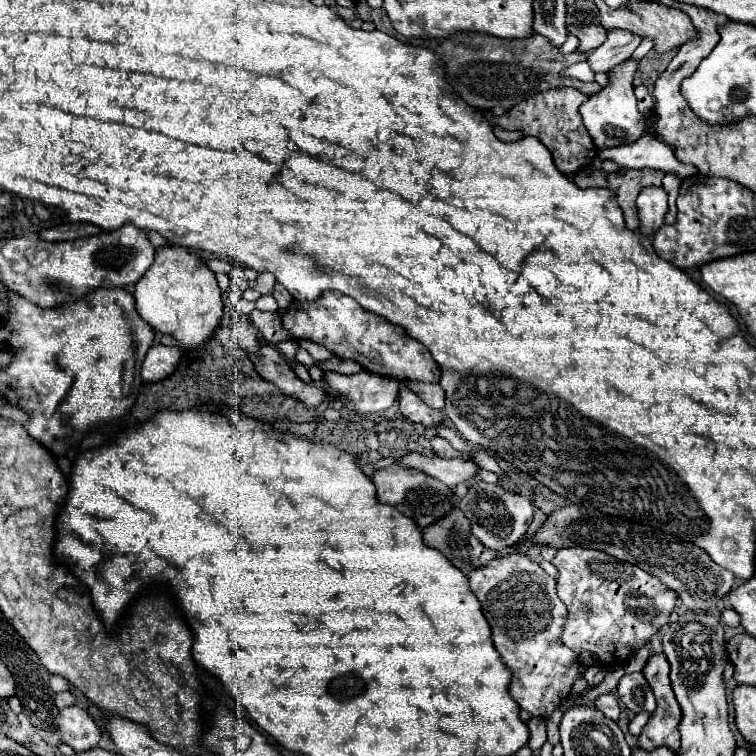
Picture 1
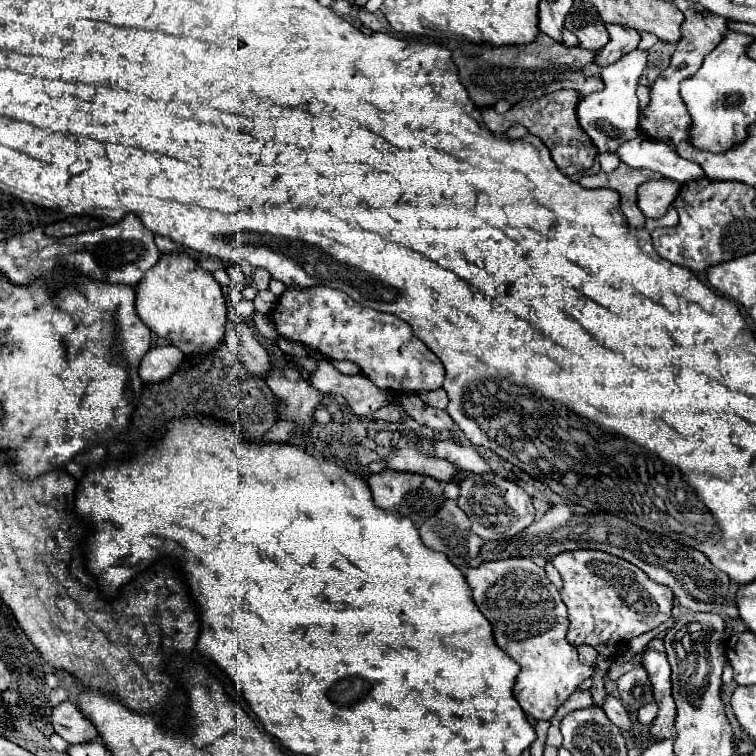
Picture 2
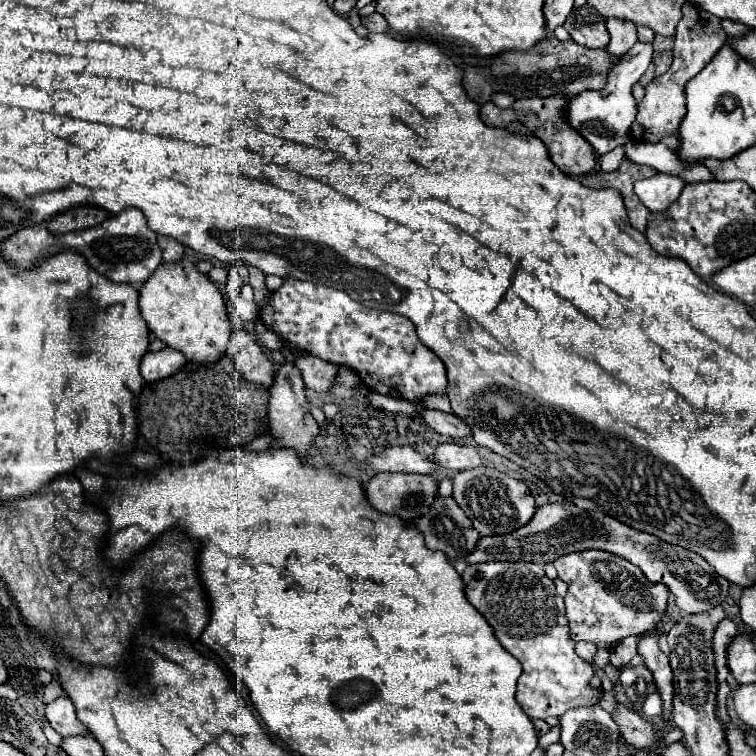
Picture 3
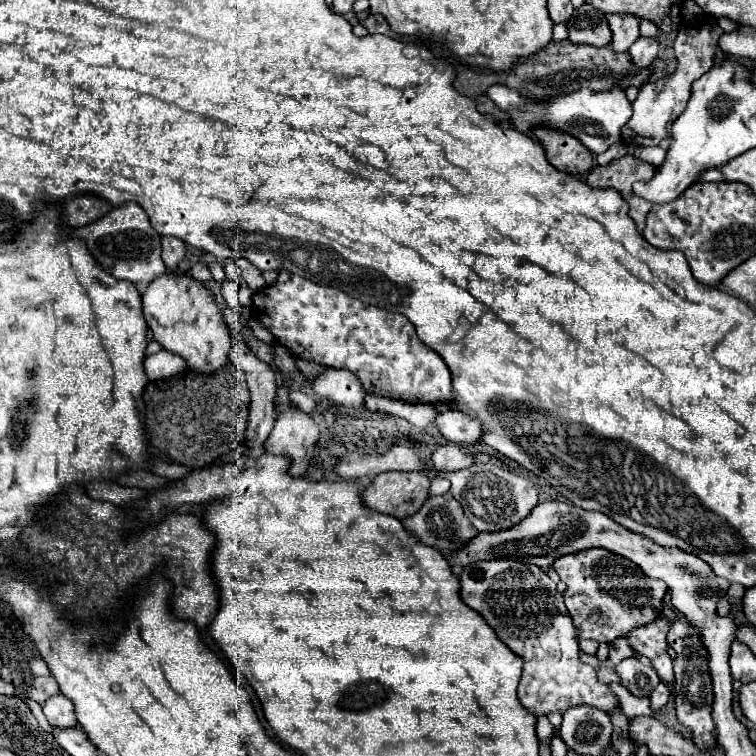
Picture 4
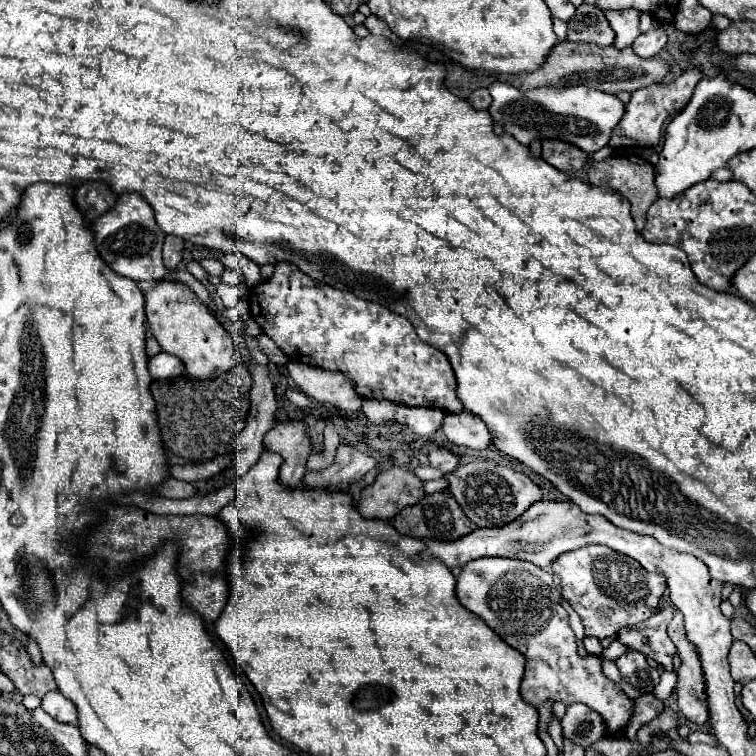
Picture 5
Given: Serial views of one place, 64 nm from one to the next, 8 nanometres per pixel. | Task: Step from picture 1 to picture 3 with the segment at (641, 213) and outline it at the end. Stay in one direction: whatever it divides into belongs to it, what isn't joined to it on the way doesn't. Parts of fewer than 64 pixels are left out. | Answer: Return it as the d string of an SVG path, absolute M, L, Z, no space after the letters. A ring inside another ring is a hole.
M656 174L648 180L636 182L634 192L652 214L658 214L668 210L668 206L680 196L684 186L686 186L684 180L672 174Z

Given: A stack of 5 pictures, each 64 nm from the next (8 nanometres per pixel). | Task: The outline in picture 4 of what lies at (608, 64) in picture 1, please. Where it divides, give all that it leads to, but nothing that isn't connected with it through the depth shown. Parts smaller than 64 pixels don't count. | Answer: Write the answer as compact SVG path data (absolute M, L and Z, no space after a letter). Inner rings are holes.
M606 14L606 20L612 30L612 42L610 42L612 50L626 52L640 36L640 32L638 32L640 22L636 18L632 18L630 14Z

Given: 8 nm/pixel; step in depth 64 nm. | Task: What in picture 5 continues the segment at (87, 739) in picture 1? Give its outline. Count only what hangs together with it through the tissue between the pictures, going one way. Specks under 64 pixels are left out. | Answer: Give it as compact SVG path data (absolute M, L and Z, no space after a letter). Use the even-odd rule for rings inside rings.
M58 690L48 692L48 694L42 698L42 710L44 710L46 714L50 714L50 716L52 716L54 720L58 720L58 722L78 724L74 702L68 700L68 698L64 698Z

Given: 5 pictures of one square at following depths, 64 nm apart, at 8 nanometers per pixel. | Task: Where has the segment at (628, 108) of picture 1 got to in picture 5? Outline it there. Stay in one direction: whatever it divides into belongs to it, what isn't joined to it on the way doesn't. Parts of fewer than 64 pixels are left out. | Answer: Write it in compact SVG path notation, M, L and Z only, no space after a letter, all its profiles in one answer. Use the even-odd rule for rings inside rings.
M658 24L652 32L646 32L642 36L638 36L632 44L632 50L640 56L640 58L652 58L656 54L660 54L660 50L666 44L666 30ZM494 82L488 88L488 92L492 96L492 106L488 110L492 120L500 124L504 132L518 138L518 142L522 144L530 144L532 140L544 140L544 138L560 138L576 144L588 154L594 154L610 142L612 130L624 116L624 102L618 96L592 90L586 86L572 86L564 90L540 88L540 90L528 90L524 94L514 86Z

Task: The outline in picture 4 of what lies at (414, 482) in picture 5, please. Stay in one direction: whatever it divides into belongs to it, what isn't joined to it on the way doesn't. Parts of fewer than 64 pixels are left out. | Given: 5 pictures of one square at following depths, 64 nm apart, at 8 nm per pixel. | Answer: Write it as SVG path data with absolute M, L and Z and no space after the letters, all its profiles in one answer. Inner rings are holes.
M384 472L362 492L362 500L382 514L406 518L428 500L428 488L430 478L424 472Z

